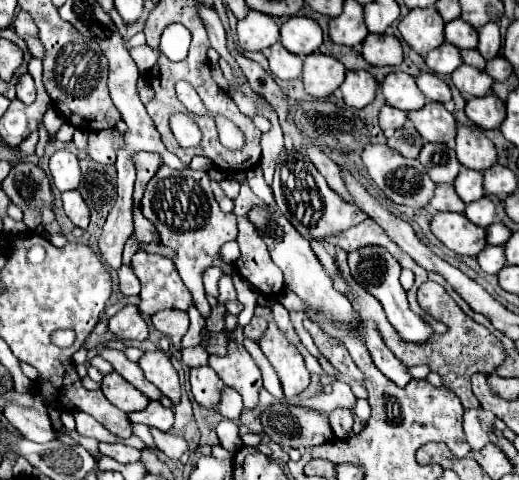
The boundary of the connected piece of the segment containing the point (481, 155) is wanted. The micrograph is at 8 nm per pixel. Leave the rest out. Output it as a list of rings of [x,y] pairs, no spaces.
[[[459,126],[457,158],[465,168],[483,172],[495,164],[497,150],[495,144],[477,126]]]

